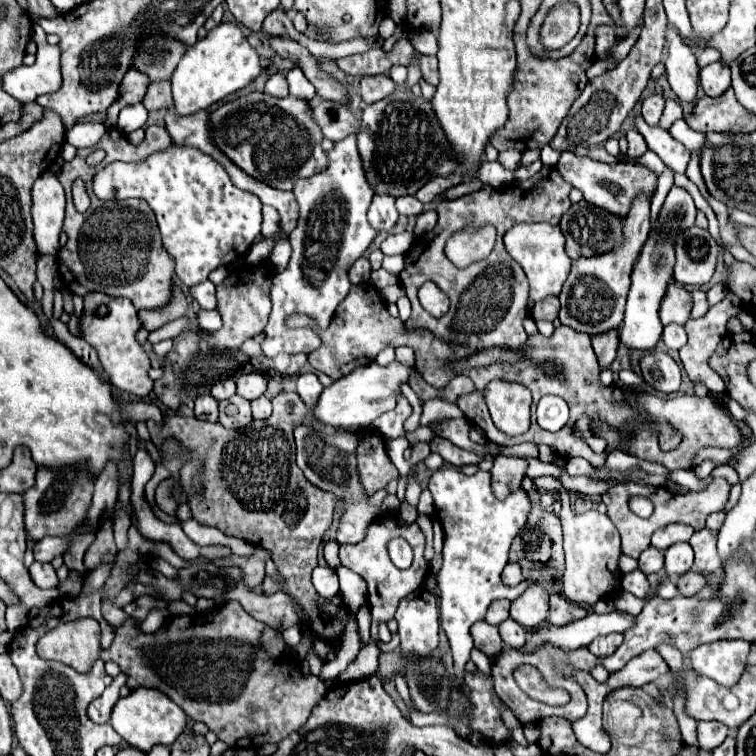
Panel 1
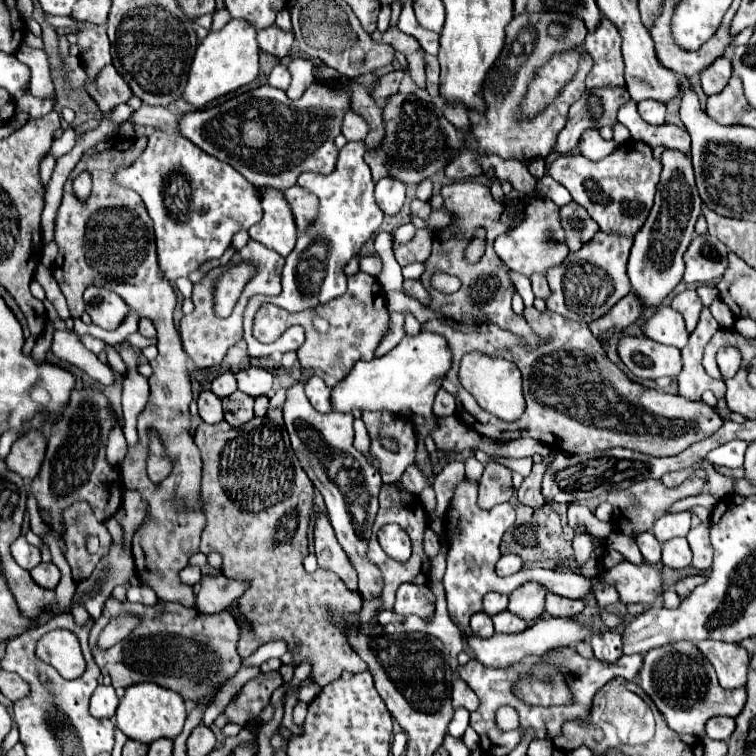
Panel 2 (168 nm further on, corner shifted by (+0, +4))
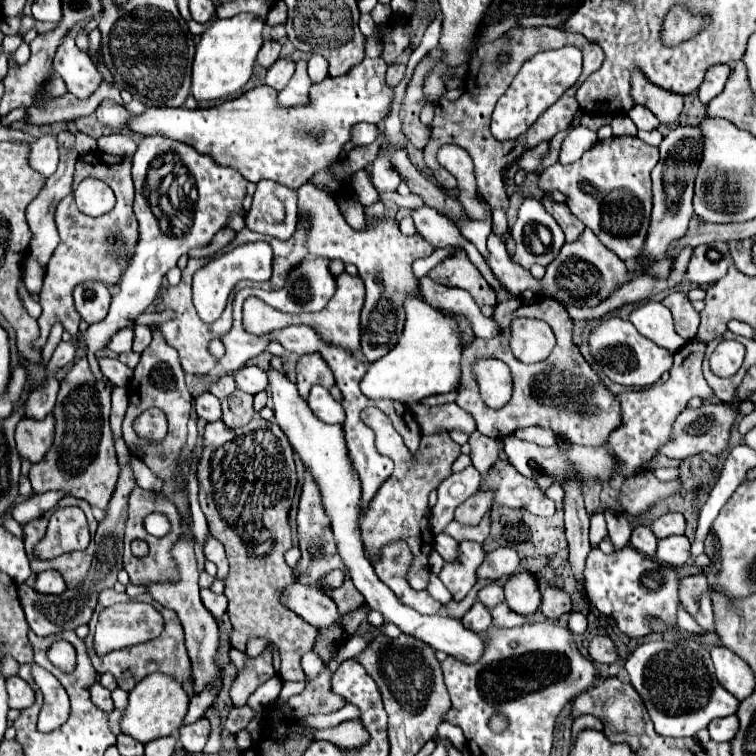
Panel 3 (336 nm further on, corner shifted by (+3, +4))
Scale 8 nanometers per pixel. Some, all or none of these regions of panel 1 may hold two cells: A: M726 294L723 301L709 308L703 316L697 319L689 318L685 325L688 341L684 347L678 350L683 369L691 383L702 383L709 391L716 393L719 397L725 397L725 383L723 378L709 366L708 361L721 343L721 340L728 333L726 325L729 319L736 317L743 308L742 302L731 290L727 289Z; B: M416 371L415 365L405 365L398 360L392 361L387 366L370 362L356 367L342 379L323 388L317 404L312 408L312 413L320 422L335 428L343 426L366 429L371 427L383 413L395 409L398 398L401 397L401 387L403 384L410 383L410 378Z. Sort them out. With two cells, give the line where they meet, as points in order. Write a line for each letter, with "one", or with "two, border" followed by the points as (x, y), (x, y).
A: one
B: one

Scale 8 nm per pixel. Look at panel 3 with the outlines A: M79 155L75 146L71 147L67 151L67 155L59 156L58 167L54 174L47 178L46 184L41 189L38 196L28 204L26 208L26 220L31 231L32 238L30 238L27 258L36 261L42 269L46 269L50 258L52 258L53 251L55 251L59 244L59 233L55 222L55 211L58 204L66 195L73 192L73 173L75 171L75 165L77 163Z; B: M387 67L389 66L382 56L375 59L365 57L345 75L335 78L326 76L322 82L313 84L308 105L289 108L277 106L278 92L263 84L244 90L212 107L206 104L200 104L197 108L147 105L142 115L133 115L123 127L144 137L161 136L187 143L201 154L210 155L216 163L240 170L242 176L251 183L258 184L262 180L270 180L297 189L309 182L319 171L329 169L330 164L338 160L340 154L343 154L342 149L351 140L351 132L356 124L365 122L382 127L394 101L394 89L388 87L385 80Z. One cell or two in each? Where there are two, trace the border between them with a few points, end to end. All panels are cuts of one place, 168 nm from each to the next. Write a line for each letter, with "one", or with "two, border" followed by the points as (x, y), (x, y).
A: one
B: one

